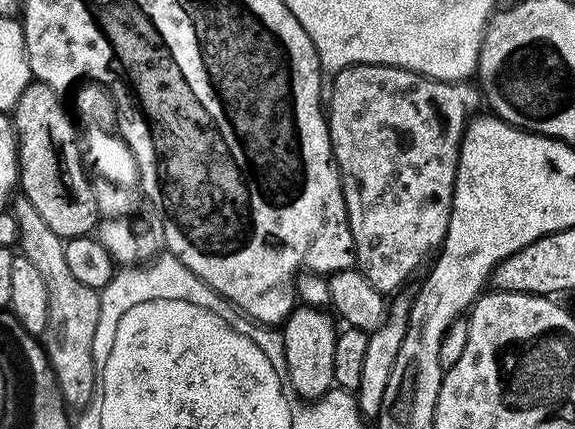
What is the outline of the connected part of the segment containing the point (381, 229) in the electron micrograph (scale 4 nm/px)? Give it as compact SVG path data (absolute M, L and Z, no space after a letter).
M348 66L335 71L333 78L336 79L332 82L332 99L326 102L326 117L332 157L336 159L342 196L346 200L356 266L374 288L388 296L399 291L403 287L400 285L444 244L450 224L460 141L473 113L471 110L482 102L482 94L475 85L471 86L471 81L427 78L400 66Z

